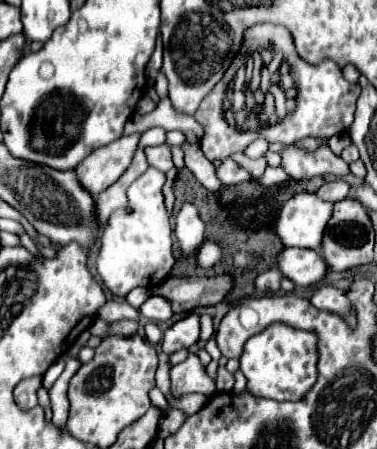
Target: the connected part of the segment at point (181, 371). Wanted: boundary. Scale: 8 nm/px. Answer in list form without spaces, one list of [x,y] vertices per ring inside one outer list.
[[[188,353],[186,361],[174,365],[170,369],[170,377],[172,377],[172,393],[174,395],[202,393],[202,395],[210,397],[216,393],[216,383],[206,373],[206,365],[202,365],[202,361],[196,353]]]

